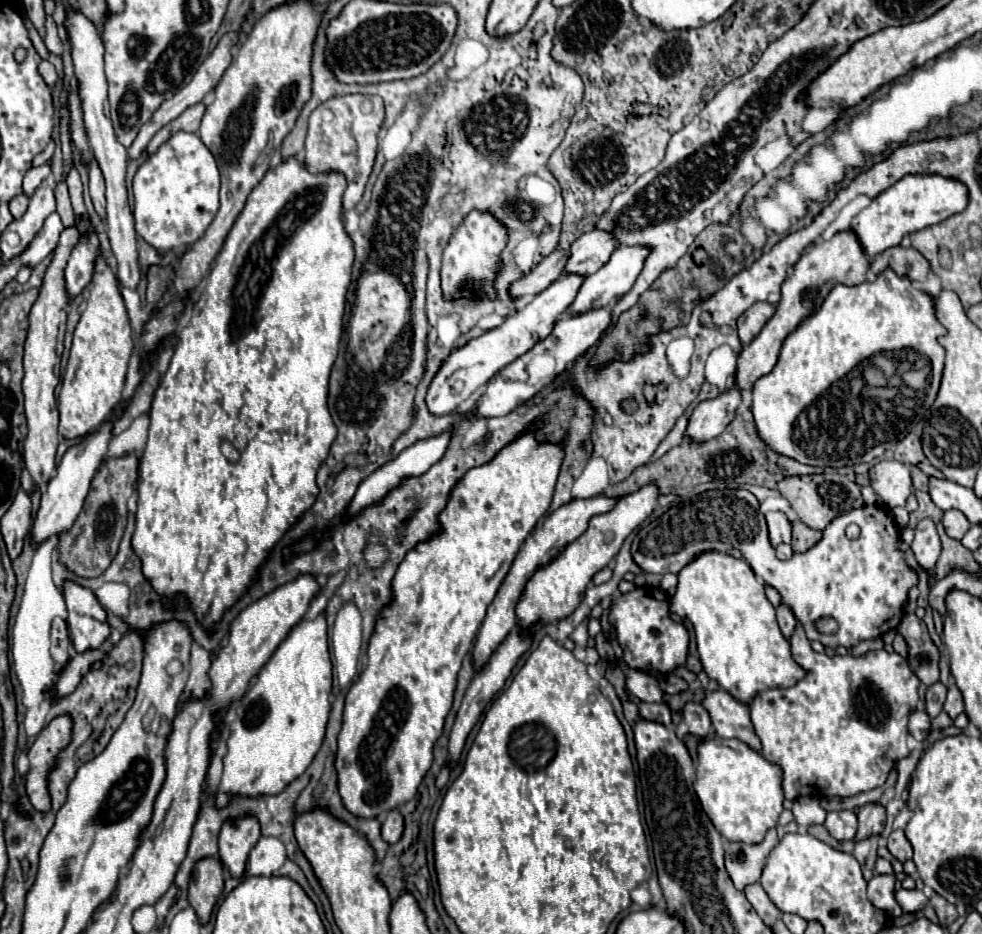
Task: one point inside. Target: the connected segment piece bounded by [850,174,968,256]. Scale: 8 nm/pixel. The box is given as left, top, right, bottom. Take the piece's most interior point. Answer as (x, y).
(918, 200)

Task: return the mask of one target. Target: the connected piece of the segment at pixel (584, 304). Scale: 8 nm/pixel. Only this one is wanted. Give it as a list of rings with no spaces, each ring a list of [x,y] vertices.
[[[638,244],[638,246],[618,246],[614,250],[614,254],[612,254],[612,258],[610,258],[608,264],[604,264],[598,272],[586,276],[586,280],[584,280],[584,284],[582,284],[576,300],[570,306],[570,310],[574,310],[574,314],[582,314],[582,312],[588,312],[592,308],[604,308],[616,296],[626,294],[634,286],[636,278],[640,276],[642,268],[644,268],[644,260],[650,256],[650,252],[652,252],[652,248],[644,246],[644,244]]]

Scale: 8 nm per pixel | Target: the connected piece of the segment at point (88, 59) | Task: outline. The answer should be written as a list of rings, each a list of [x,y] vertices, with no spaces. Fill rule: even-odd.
[[[68,12],[66,18],[66,30],[72,42],[72,60],[74,60],[74,72],[78,80],[78,92],[82,98],[82,114],[86,132],[90,138],[90,146],[94,150],[96,162],[104,174],[106,180],[106,200],[108,200],[108,238],[112,252],[118,262],[118,282],[124,288],[136,290],[140,282],[140,264],[138,264],[138,250],[136,250],[136,230],[134,230],[134,216],[128,206],[128,192],[126,192],[126,162],[128,162],[128,150],[118,142],[116,132],[112,128],[110,120],[110,104],[108,100],[108,83],[104,76],[104,44],[96,30],[96,26],[82,16],[80,12]]]

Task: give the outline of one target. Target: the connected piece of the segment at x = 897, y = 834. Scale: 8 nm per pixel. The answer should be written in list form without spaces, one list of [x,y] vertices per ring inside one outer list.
[[[894,830],[894,832],[890,834],[890,838],[888,838],[888,850],[890,850],[890,854],[892,854],[896,860],[900,860],[900,862],[906,862],[906,860],[912,858],[912,846],[910,846],[910,842],[906,840],[904,830]]]

